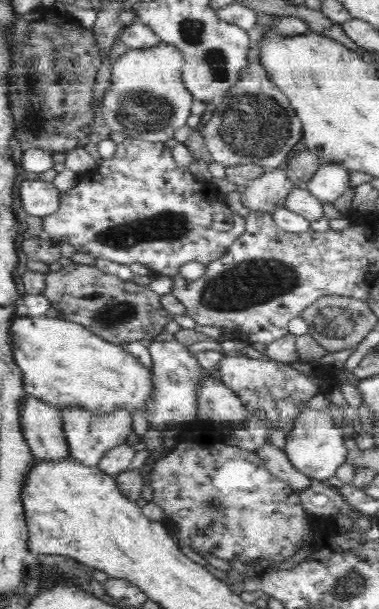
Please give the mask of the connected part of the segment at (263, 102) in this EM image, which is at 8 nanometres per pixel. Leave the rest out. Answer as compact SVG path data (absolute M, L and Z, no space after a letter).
M248 65L241 72L240 82L228 93L221 109L210 123L199 131L214 161L222 167L254 164L264 166L268 170L282 168L292 156L296 144L302 140L302 122L298 119L290 100L276 86L276 83L270 80L264 67Z

